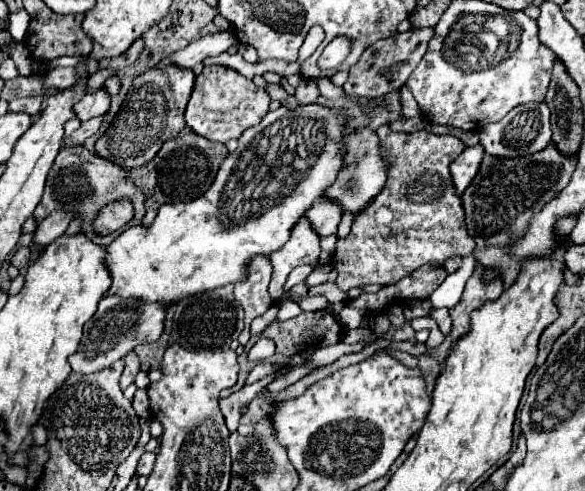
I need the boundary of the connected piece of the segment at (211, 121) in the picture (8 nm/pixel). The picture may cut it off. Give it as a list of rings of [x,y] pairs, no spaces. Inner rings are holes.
[[[205,66],[195,80],[193,94],[187,104],[185,122],[199,136],[213,142],[227,142],[229,138],[239,138],[249,126],[261,122],[269,110],[269,96],[263,88],[255,86],[249,78],[241,76],[237,70],[225,66]]]

